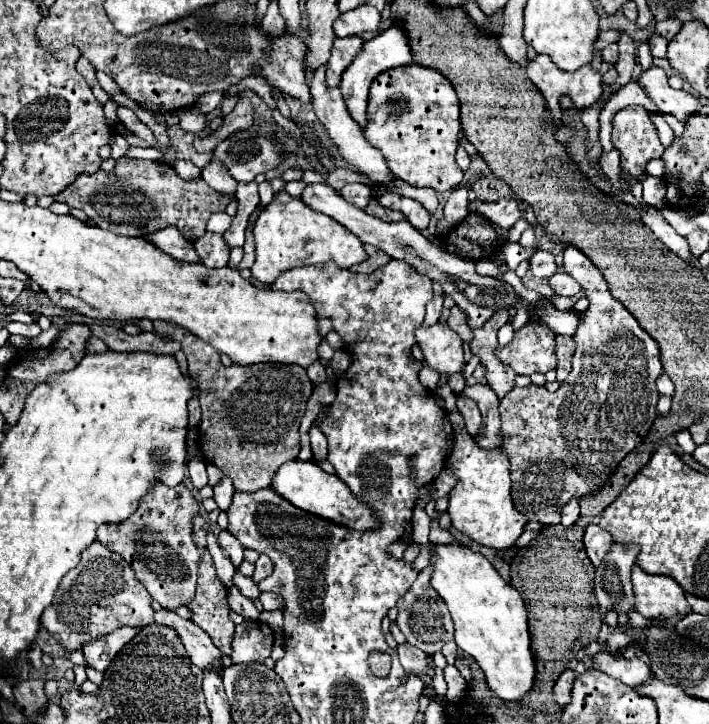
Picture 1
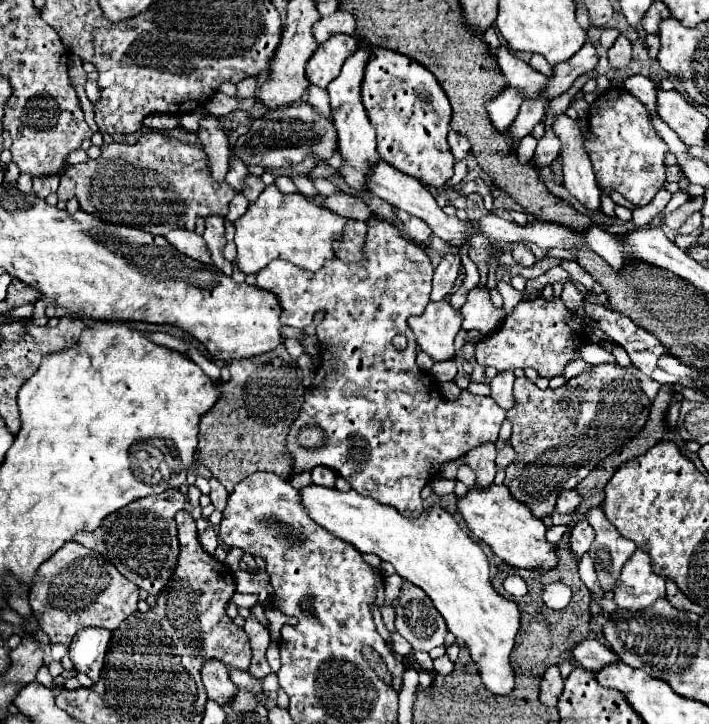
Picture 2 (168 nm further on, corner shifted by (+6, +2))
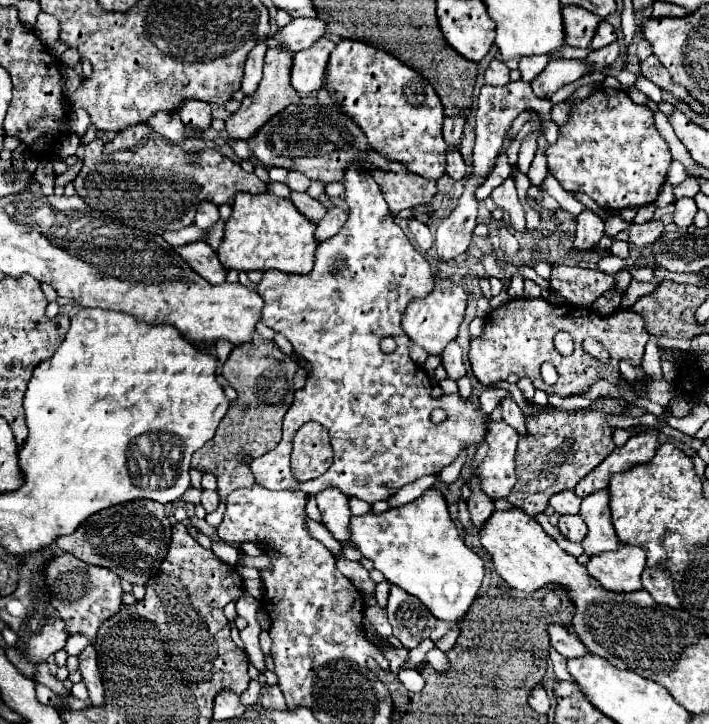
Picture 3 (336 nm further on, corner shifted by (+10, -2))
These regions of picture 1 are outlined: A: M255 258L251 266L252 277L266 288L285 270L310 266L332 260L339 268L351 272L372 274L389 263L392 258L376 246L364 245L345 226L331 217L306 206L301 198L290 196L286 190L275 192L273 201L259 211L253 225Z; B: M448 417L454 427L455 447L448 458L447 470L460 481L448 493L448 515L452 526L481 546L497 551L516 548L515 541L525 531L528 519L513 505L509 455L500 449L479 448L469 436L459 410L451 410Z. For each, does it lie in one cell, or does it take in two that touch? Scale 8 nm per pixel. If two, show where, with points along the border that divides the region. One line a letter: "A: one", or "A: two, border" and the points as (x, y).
A: two, border (364, 245), (366, 257), (362, 261), (354, 263), (348, 269)
B: one

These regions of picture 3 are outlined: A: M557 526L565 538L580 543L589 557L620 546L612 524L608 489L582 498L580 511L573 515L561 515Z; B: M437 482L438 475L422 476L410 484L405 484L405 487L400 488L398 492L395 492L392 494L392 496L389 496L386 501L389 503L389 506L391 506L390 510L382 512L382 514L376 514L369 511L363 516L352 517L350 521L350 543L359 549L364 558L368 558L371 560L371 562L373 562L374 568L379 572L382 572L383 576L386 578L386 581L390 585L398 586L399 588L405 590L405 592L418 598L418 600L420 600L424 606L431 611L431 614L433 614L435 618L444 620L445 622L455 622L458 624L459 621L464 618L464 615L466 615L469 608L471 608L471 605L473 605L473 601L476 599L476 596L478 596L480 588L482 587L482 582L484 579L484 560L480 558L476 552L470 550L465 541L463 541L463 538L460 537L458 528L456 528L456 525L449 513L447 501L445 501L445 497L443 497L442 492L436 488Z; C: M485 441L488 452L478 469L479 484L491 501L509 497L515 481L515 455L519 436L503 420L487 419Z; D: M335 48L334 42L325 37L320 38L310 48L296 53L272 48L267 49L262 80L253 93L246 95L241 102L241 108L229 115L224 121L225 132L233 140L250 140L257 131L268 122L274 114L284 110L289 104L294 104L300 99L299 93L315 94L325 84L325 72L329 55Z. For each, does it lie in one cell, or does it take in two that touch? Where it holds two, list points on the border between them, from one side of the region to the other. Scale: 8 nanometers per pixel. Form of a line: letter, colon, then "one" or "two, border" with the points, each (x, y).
A: two, border (579, 513), (587, 528), (580, 542)
B: two, border (435, 487), (429, 487), (415, 499), (391, 508)
C: one
D: two, border (293, 53), (289, 69), (289, 79), (290, 85), (298, 93)

